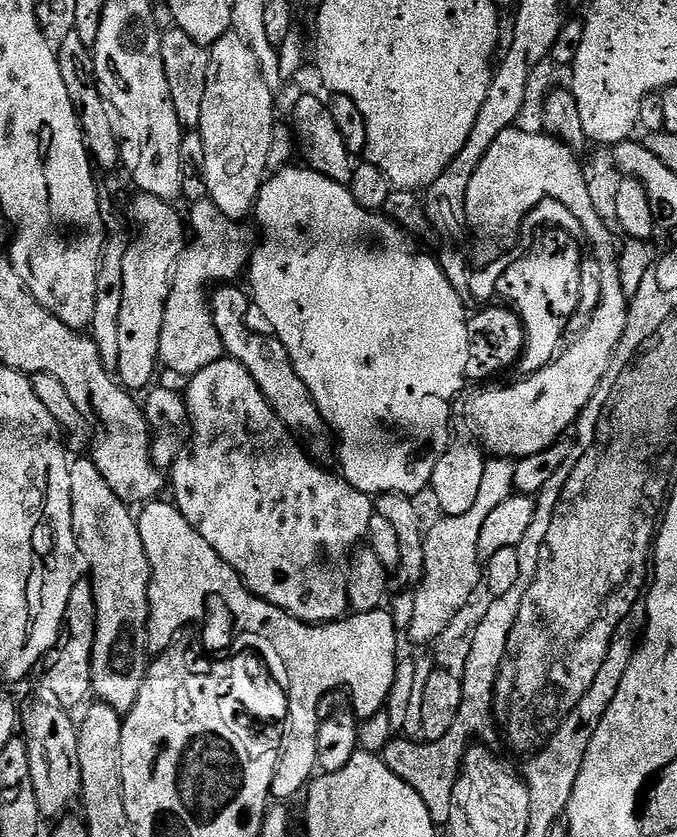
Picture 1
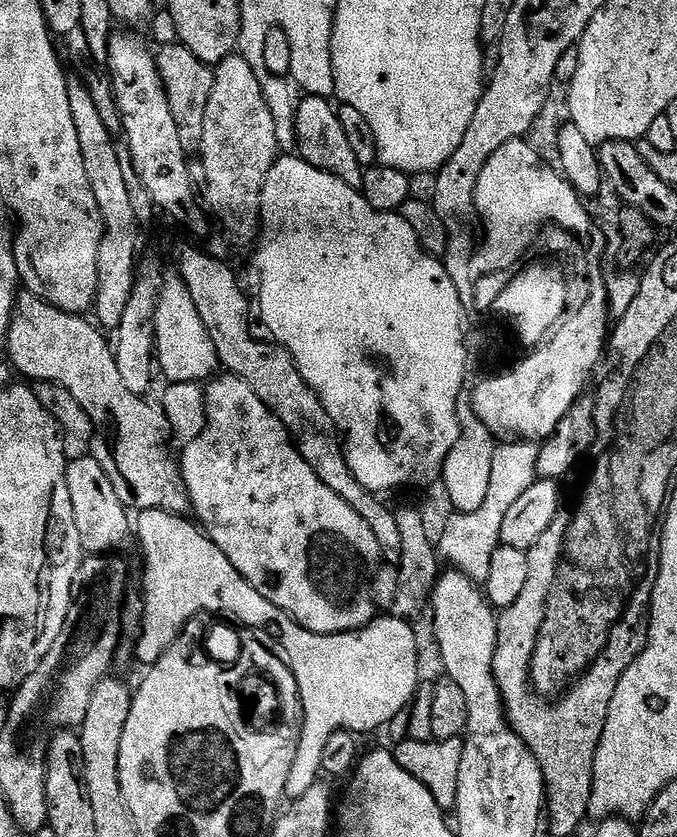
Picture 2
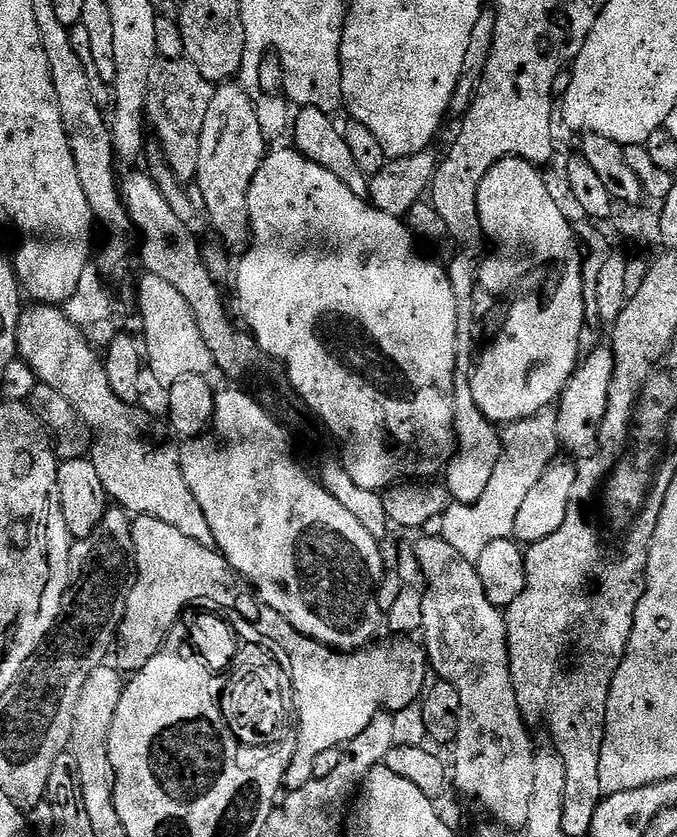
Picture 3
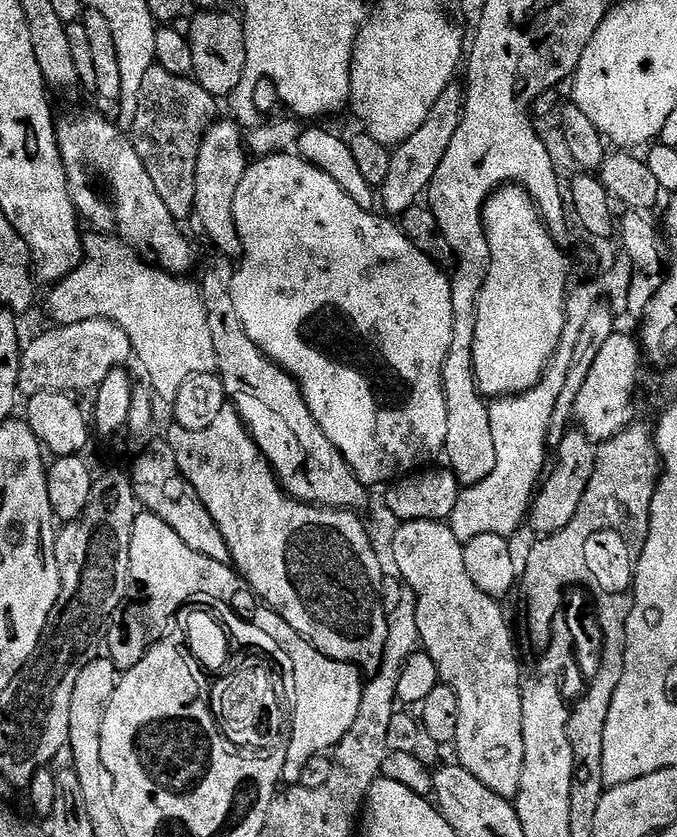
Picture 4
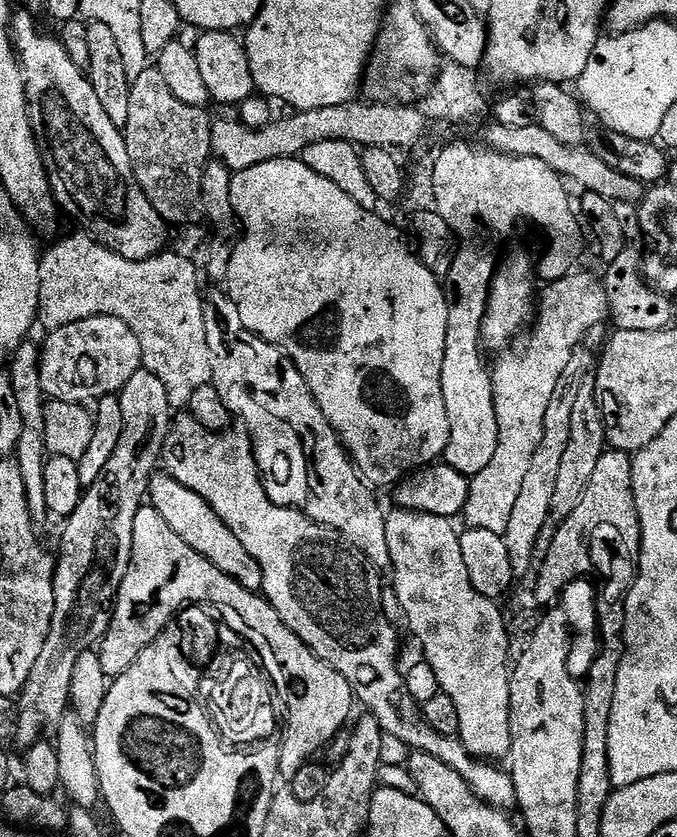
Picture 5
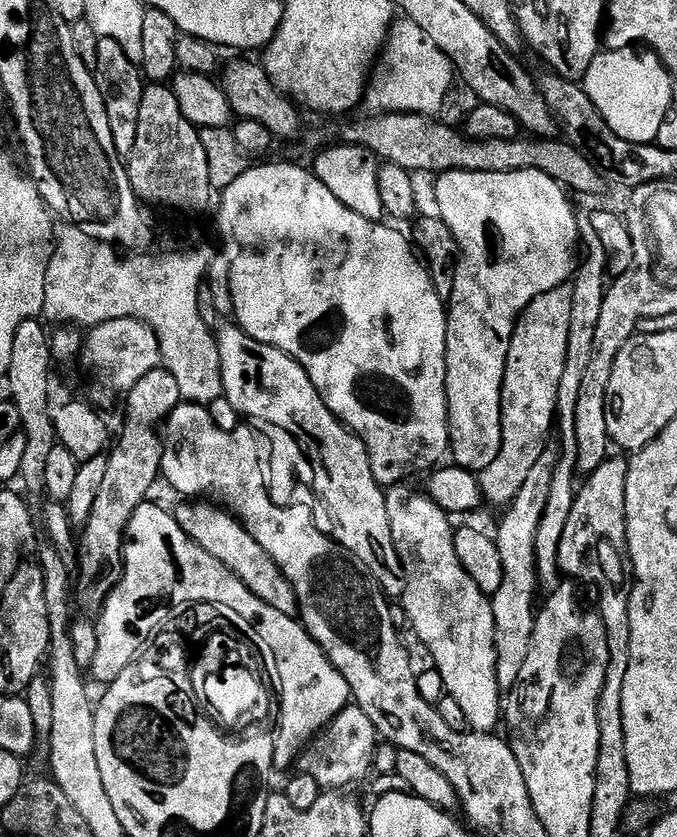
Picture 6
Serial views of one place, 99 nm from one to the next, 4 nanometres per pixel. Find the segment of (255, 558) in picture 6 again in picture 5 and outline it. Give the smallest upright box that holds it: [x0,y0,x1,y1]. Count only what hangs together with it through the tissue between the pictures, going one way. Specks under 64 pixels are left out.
[148,474,264,593]

